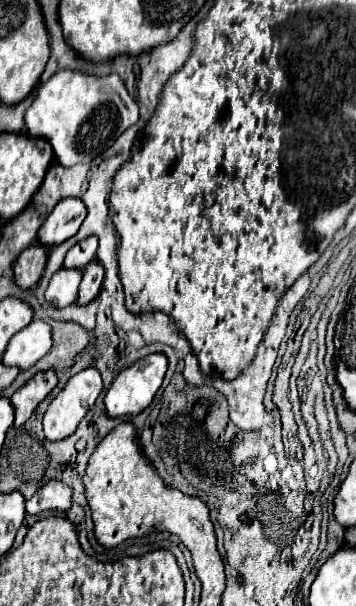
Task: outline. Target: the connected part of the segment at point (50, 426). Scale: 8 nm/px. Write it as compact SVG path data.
M95 368L81 370L51 400L43 416L43 432L47 440L63 440L77 430L81 418L93 408L103 390L101 376Z

